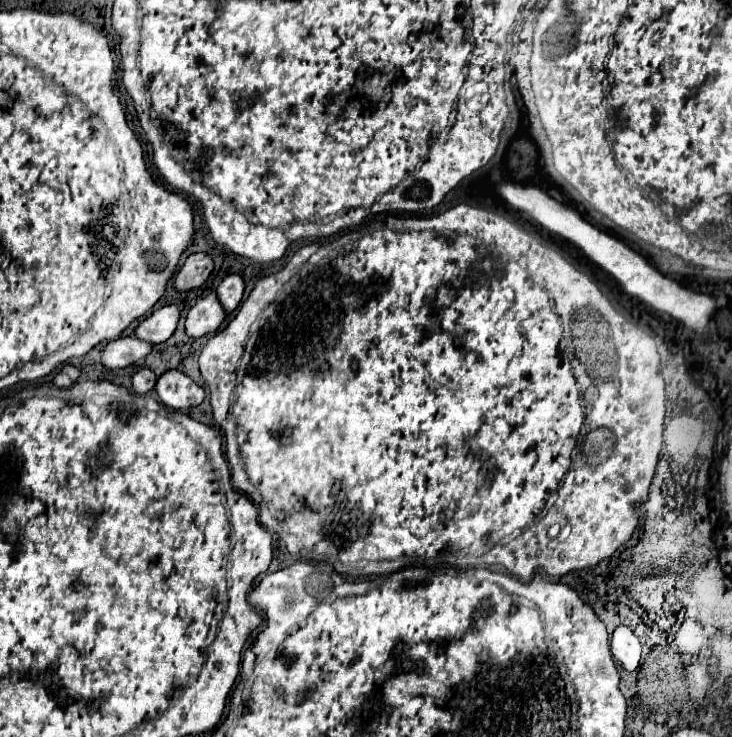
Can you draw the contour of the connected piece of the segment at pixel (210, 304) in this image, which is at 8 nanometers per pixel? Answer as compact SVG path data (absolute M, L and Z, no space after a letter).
M210 292L190 308L186 316L186 334L200 338L210 332L216 332L224 322L224 318L226 314L216 298L216 292Z

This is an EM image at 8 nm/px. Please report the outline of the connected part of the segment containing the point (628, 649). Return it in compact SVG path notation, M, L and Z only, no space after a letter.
M626 624L616 626L610 644L612 656L624 670L636 670L640 666L640 640Z

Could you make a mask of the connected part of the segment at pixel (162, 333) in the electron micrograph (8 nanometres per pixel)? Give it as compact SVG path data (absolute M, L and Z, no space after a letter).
M166 304L158 310L154 310L148 318L144 318L136 330L134 336L140 340L146 340L150 344L160 344L164 340L168 340L172 336L172 332L176 330L180 318L180 310L176 304Z

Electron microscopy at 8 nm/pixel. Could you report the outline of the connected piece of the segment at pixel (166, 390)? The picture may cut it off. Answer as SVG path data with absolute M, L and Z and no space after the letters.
M166 370L154 386L162 404L172 410L190 410L204 400L204 390L180 370Z

